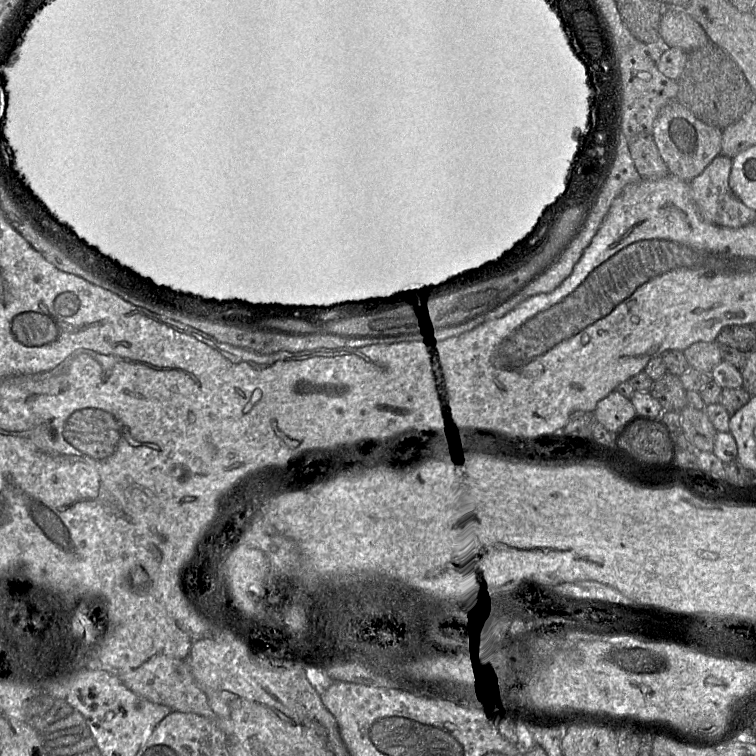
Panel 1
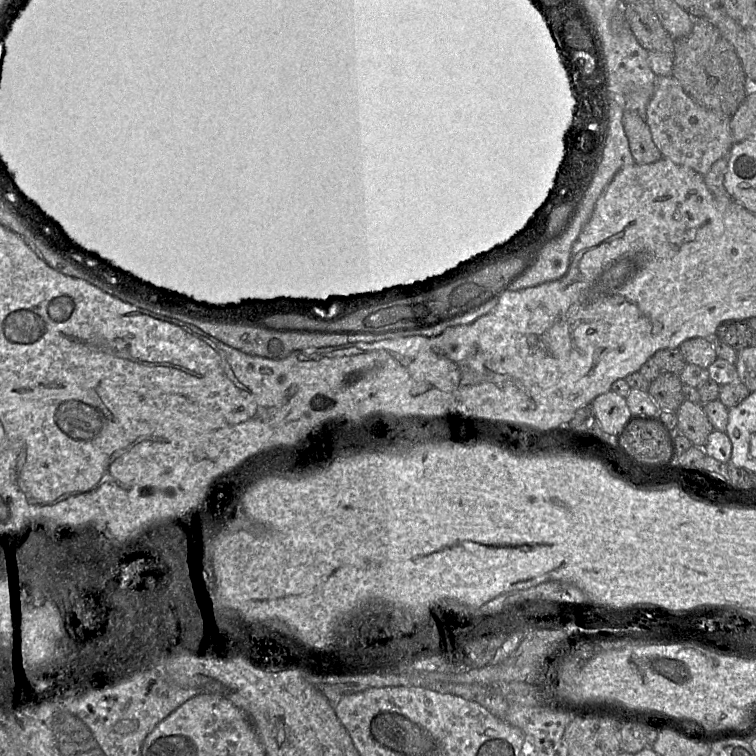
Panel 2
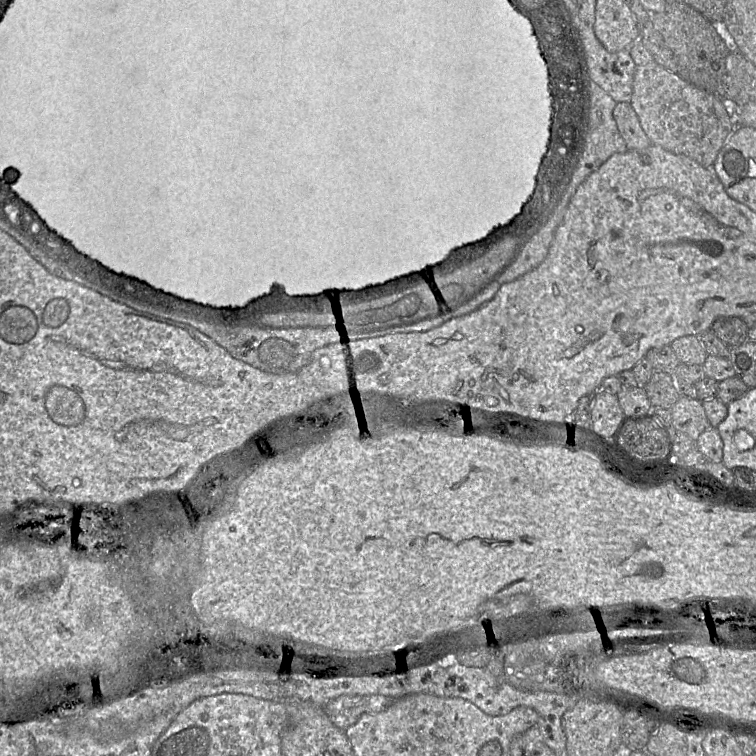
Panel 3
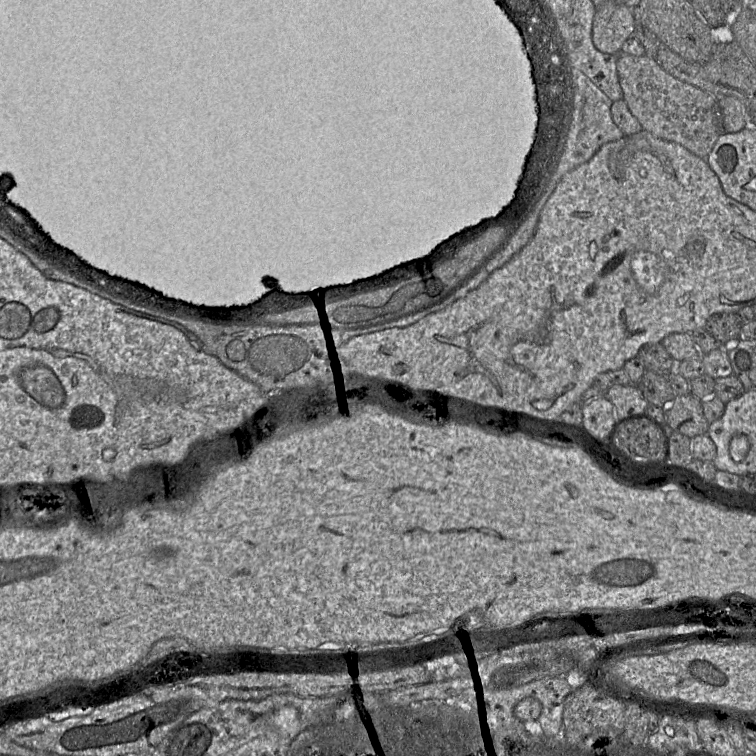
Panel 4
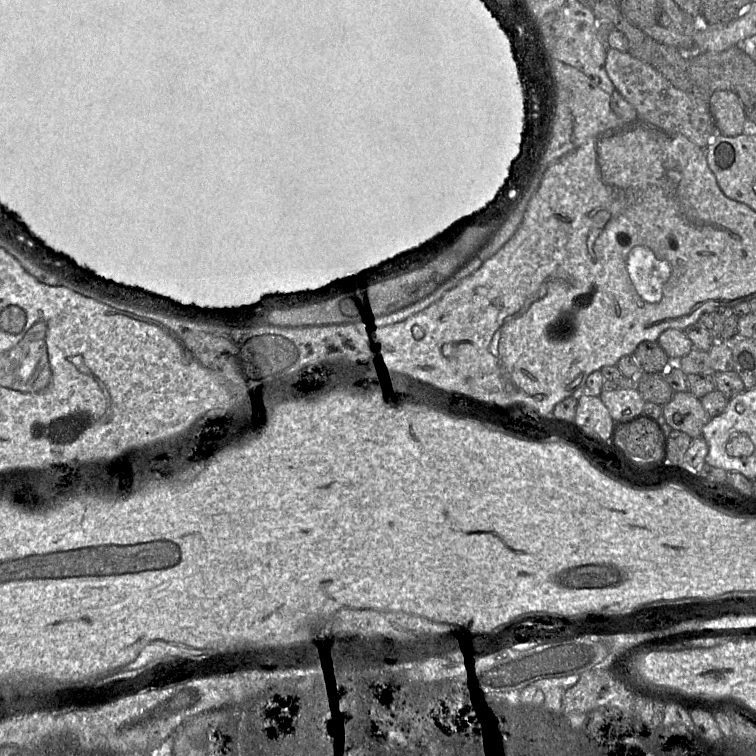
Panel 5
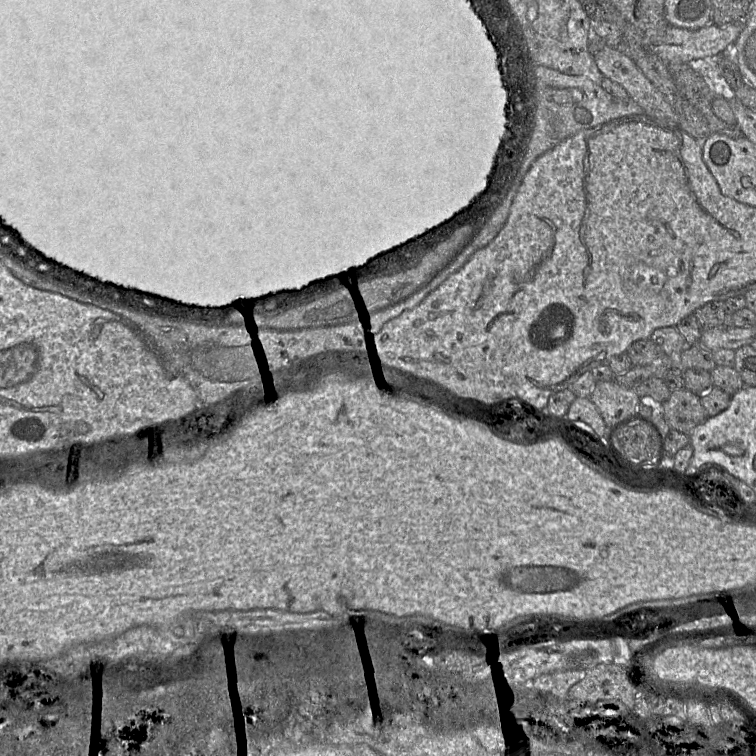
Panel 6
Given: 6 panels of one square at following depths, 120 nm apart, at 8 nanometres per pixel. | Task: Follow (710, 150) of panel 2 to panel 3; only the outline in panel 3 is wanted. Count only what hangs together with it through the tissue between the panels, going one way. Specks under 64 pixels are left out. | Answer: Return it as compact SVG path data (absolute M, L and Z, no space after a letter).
M656 61L637 65L630 104L652 144L686 155L712 168L717 155L736 127L736 111L730 104L700 89Z

